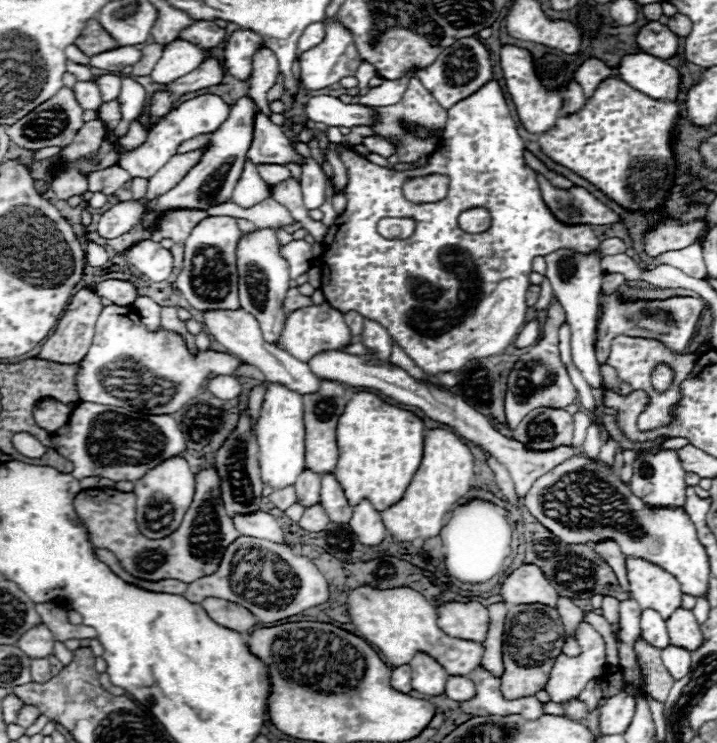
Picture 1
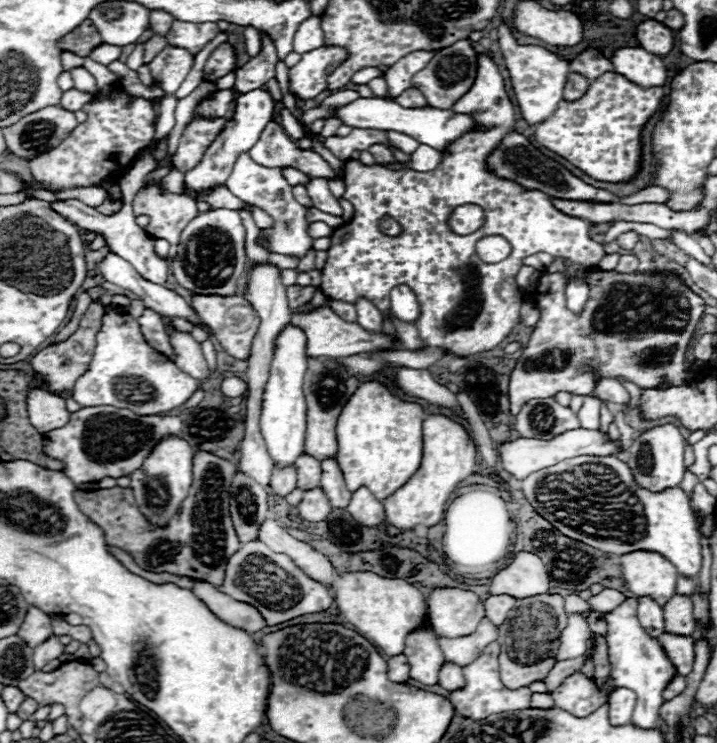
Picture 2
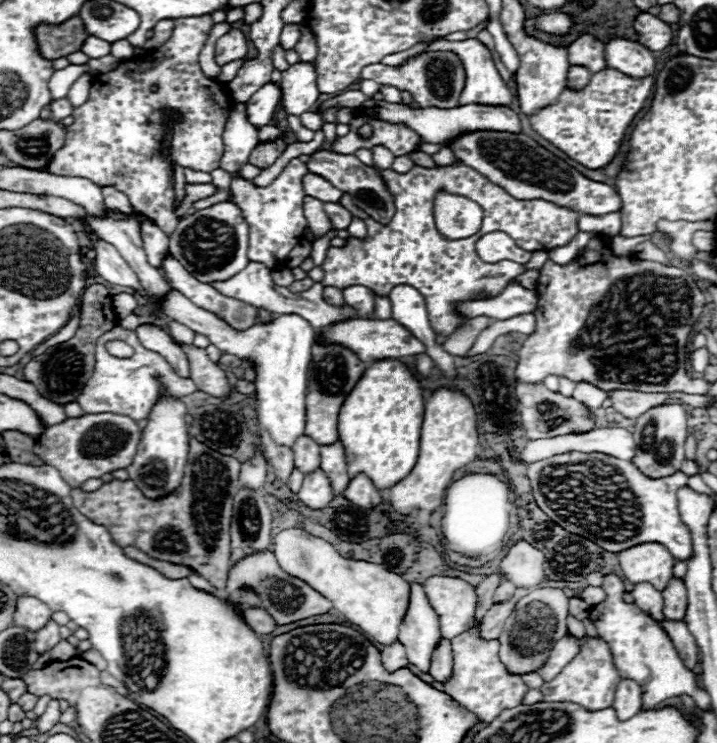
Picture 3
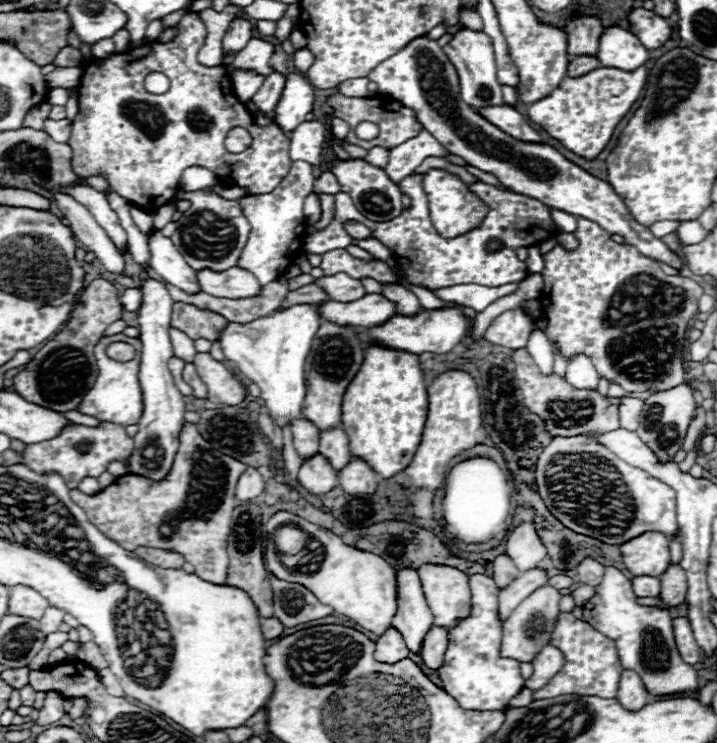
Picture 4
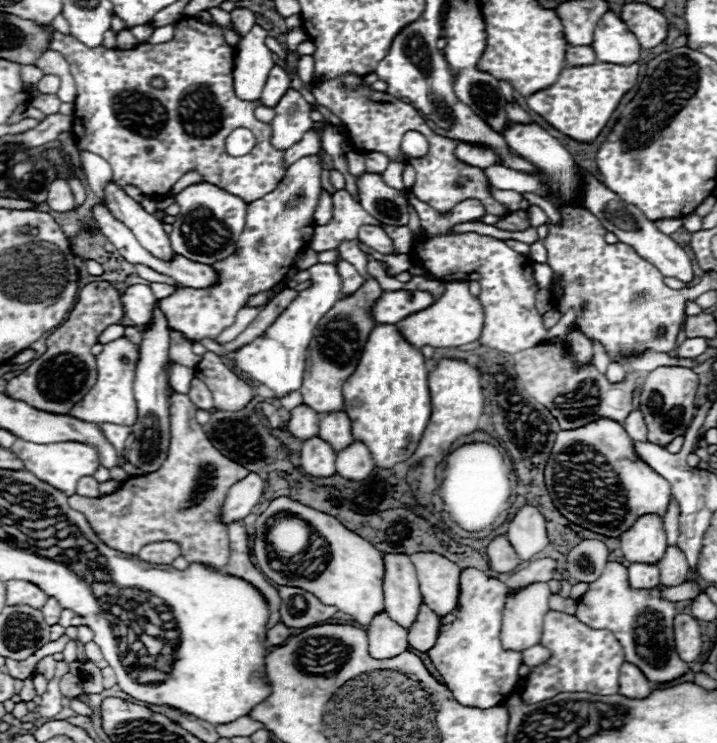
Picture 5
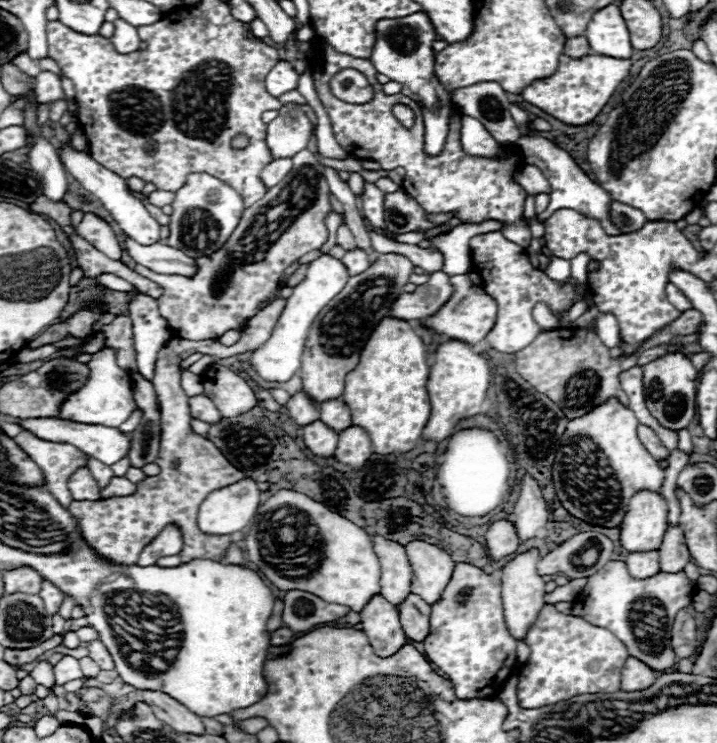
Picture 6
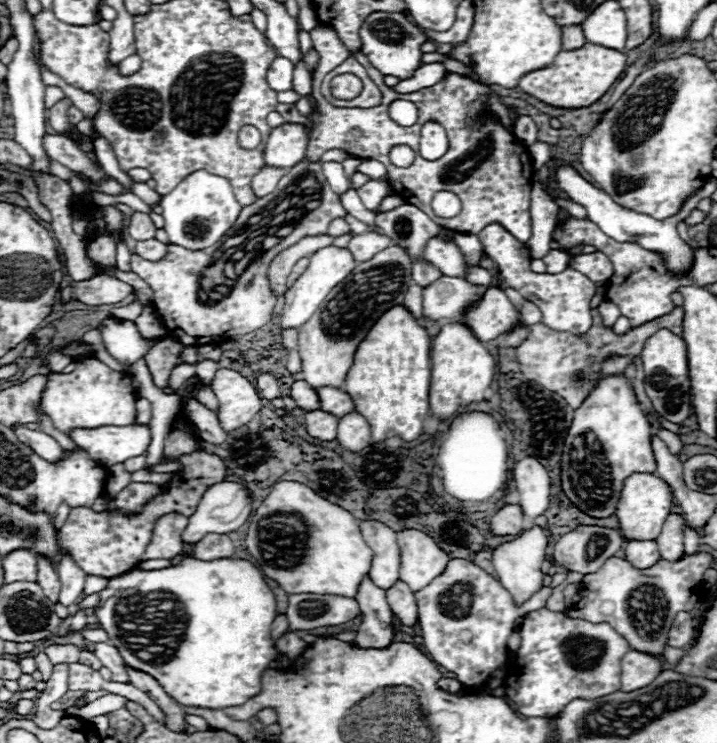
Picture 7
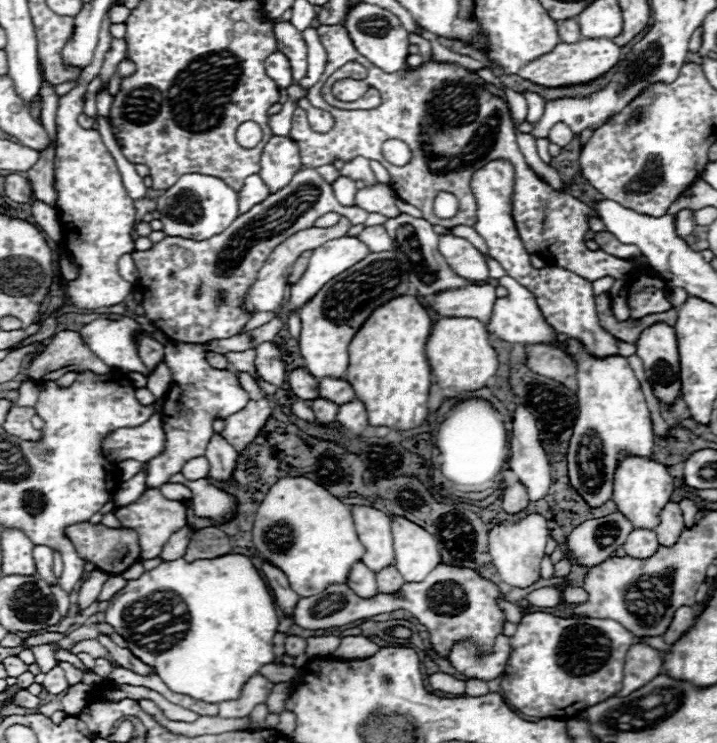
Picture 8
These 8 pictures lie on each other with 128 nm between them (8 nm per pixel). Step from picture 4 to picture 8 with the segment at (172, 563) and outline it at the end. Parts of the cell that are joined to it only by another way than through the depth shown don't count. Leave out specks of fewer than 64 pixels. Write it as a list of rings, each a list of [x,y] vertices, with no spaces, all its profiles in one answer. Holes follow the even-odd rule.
[[[148,488],[142,492],[142,496],[128,504],[128,506],[122,506],[116,510],[116,518],[120,520],[120,524],[124,528],[134,528],[140,536],[140,556],[150,560],[150,558],[156,558],[160,556],[164,544],[168,542],[168,538],[180,530],[182,526],[186,526],[186,506],[178,500],[168,500],[160,494],[160,488]]]

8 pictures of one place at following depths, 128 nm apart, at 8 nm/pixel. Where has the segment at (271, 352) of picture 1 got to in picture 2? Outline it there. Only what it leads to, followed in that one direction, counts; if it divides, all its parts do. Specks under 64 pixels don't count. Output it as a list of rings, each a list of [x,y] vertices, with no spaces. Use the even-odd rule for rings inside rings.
[[[192,296],[192,308],[198,312],[202,322],[212,330],[214,338],[220,342],[224,352],[228,352],[230,356],[234,356],[238,360],[248,360],[250,358],[252,340],[254,340],[254,336],[258,332],[260,320],[258,320],[254,308],[242,296],[234,296],[234,298]]]

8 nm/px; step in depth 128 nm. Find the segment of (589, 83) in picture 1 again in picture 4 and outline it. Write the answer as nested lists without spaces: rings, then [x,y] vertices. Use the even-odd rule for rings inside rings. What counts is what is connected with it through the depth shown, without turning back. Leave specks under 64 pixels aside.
[[[576,18],[568,22],[566,34],[570,56],[598,56],[598,40],[602,36],[602,24],[598,18]]]

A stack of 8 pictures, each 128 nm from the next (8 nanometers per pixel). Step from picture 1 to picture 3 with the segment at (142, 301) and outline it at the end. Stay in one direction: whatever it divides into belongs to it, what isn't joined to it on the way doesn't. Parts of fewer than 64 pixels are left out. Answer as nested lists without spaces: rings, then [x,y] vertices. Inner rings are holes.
[[[146,322],[146,324],[142,324],[142,326],[136,328],[136,336],[138,336],[138,340],[142,342],[144,348],[148,348],[152,352],[158,352],[160,356],[164,356],[170,362],[170,366],[180,376],[184,376],[184,378],[188,376],[188,358],[186,358],[186,354],[182,352],[182,348],[172,340],[172,336],[166,330],[158,328],[152,322]]]

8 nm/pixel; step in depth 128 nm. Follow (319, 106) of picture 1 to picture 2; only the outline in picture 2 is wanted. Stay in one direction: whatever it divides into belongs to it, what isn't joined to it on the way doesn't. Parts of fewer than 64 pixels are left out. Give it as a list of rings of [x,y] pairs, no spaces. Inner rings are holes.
[[[358,98],[346,106],[340,106],[334,118],[350,128],[370,128],[370,130],[394,130],[406,136],[412,136],[420,144],[426,144],[436,150],[444,150],[454,138],[464,134],[474,126],[474,120],[466,114],[454,114],[452,110],[438,108],[402,108],[396,102],[386,102],[384,98]]]

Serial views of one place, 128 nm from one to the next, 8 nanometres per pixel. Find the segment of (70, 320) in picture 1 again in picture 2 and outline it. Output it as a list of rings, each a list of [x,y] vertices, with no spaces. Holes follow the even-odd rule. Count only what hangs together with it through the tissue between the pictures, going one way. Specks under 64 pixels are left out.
[[[90,304],[88,310],[84,312],[84,316],[80,318],[80,326],[78,330],[64,342],[60,344],[50,344],[44,350],[40,350],[34,358],[32,358],[32,368],[40,374],[44,374],[48,378],[48,392],[56,394],[60,390],[72,390],[74,382],[86,372],[86,366],[90,364],[90,358],[94,354],[94,346],[96,346],[96,334],[102,326],[102,316],[104,316],[104,306],[100,304]]]

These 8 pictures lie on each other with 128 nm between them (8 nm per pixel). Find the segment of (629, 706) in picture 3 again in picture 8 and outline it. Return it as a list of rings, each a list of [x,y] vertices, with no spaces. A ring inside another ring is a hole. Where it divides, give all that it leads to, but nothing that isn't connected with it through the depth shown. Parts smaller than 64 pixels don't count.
[[[634,644],[626,652],[624,662],[624,682],[618,696],[628,696],[630,692],[642,688],[662,670],[662,654],[646,644]]]

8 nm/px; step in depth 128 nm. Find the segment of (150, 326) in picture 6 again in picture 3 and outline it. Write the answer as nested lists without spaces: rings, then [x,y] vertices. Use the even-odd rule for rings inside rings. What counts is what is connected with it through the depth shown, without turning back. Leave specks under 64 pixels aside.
[[[116,294],[112,296],[112,306],[114,306],[114,312],[118,318],[124,318],[128,314],[132,314],[136,310],[136,298],[132,294]]]

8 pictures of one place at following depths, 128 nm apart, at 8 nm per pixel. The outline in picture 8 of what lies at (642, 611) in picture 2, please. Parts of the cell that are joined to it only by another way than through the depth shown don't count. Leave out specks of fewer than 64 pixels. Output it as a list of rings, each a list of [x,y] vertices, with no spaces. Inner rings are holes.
[[[634,528],[630,532],[630,538],[626,540],[624,550],[632,558],[640,558],[640,560],[650,558],[658,550],[656,532],[654,530],[638,530],[638,528]]]

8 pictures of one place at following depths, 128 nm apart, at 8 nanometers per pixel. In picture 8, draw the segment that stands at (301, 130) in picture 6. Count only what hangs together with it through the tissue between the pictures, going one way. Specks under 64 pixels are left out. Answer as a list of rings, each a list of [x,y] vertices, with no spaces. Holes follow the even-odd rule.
[[[272,136],[264,146],[258,172],[262,180],[270,186],[270,192],[286,186],[300,168],[302,164],[298,144],[288,136]]]

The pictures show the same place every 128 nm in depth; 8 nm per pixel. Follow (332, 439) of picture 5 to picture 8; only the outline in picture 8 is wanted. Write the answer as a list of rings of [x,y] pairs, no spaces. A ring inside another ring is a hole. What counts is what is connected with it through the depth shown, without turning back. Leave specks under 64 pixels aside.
[[[322,378],[318,384],[320,398],[334,402],[336,406],[342,406],[346,402],[354,400],[354,390],[348,382],[344,380],[334,380],[334,378]]]

